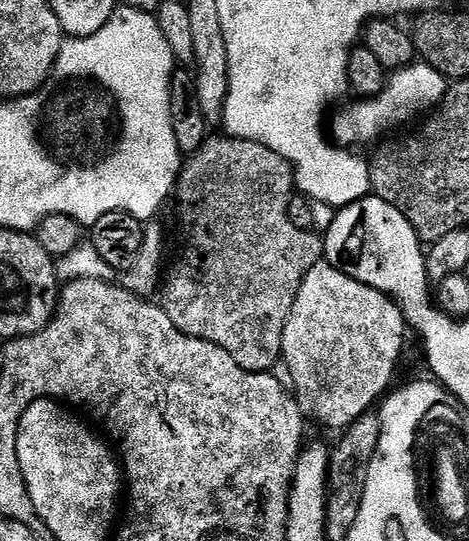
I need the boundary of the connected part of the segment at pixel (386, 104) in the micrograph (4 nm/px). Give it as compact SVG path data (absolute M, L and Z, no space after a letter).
M414 63L396 70L392 74L393 86L386 93L381 93L370 101L357 101L354 105L347 106L335 121L335 133L338 137L336 140L345 147L369 145L372 141L379 140L388 129L393 129L396 125L405 125L408 121L415 120L420 113L428 114L436 110L447 97L446 74L432 63L424 64Z

